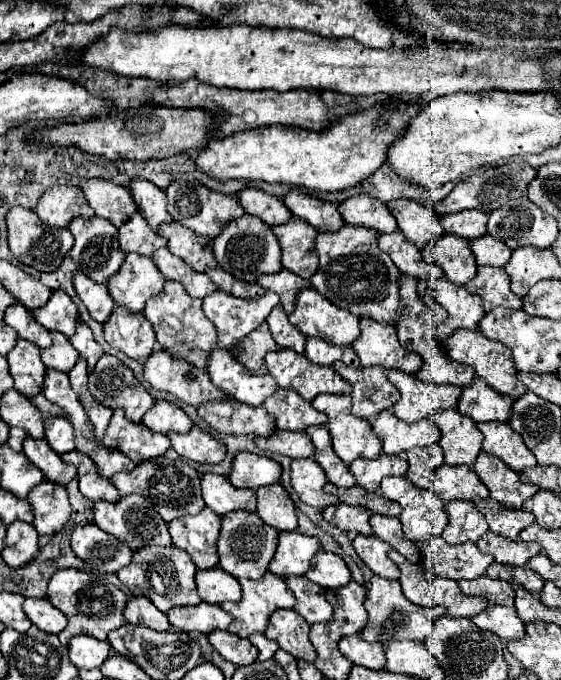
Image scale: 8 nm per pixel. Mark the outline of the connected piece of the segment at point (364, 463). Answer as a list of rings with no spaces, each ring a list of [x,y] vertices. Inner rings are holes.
[[[386,453],[374,457],[374,459],[356,459],[350,465],[352,475],[356,477],[356,483],[362,485],[366,491],[376,493],[380,489],[380,481],[388,475],[406,475],[408,463],[400,459],[398,455],[390,457]]]

